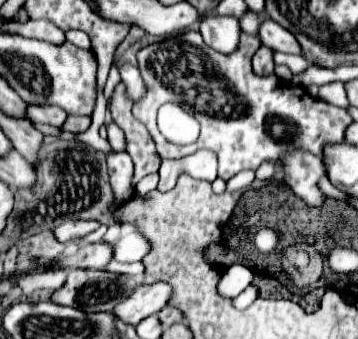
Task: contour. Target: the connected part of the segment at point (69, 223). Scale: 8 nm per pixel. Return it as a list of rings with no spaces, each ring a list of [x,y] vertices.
[[[65,220],[61,226],[57,226],[53,230],[53,236],[59,242],[69,242],[69,240],[77,240],[81,236],[87,236],[89,232],[97,230],[101,224],[95,220]]]

